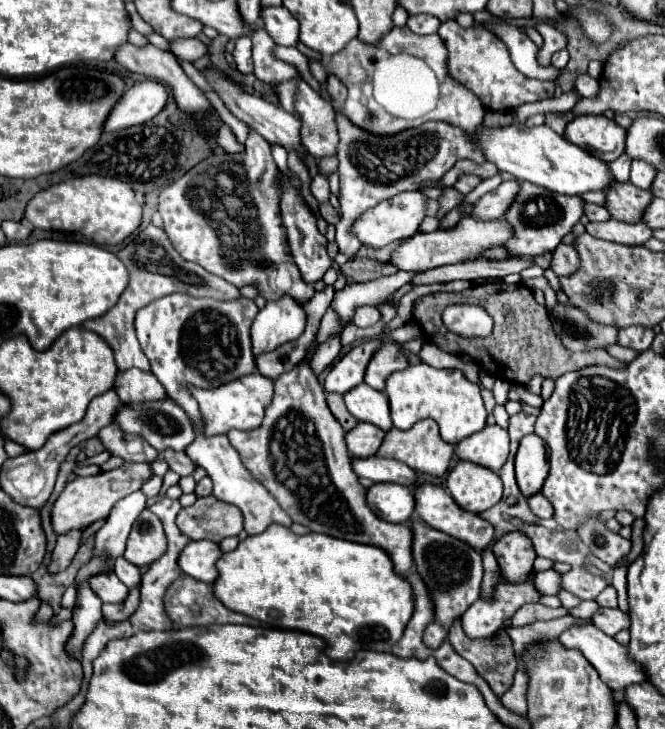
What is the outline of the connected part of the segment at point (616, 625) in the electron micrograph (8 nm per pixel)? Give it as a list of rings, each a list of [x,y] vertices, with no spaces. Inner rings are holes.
[[[598,608],[594,616],[590,618],[594,626],[598,626],[604,634],[614,636],[620,630],[630,628],[630,616],[624,614],[622,610],[612,610],[612,608]]]

